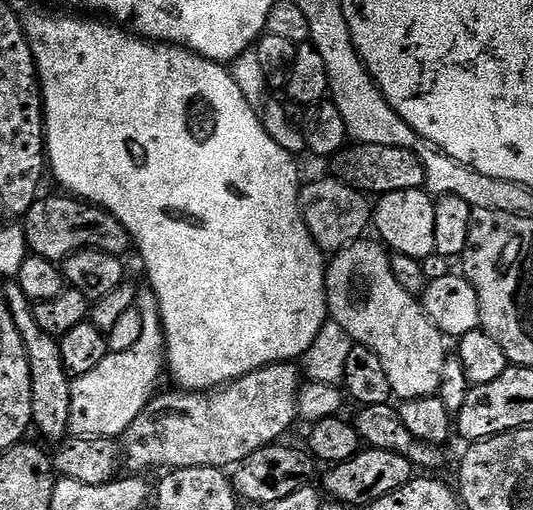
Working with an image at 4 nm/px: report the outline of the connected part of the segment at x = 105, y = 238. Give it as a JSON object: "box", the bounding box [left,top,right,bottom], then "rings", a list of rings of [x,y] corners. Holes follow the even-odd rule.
{"box":[22,194,130,265],"rings":[[[63,194],[41,197],[22,217],[24,236],[31,254],[60,265],[78,251],[105,251],[123,256],[130,247],[130,236],[125,227],[109,211],[75,197]],[[68,198],[68,199],[63,199]]]}

